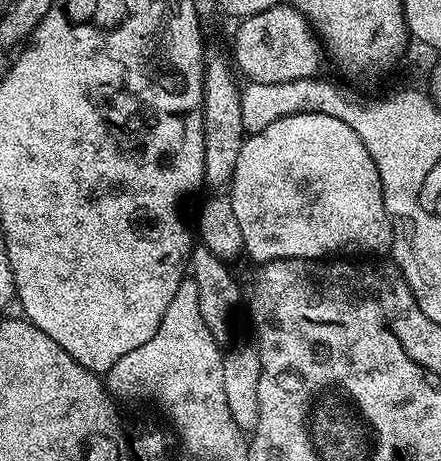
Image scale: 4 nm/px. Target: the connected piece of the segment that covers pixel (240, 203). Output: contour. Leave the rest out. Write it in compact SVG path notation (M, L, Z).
M295 114L279 118L274 124L270 124L270 128L262 128L262 132L247 135L238 155L237 167L234 168L230 197L234 204L234 216L242 228L243 253L249 254L256 264L279 259L312 258L312 254L328 254L328 250L369 250L375 256L381 256L381 254L387 255L392 249L392 222L388 219L384 207L382 180L378 176L378 168L374 160L370 160L366 144L358 140L358 132L354 132L354 128L349 128L347 124L342 124L342 120L334 120L334 116Z

